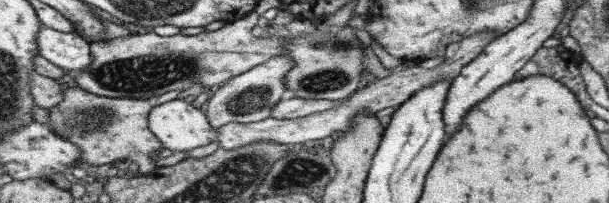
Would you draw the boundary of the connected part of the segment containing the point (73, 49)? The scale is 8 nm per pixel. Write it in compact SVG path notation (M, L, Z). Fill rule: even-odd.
M40 25L35 46L37 55L66 73L71 70L83 71L91 63L89 43L75 32L62 33Z

